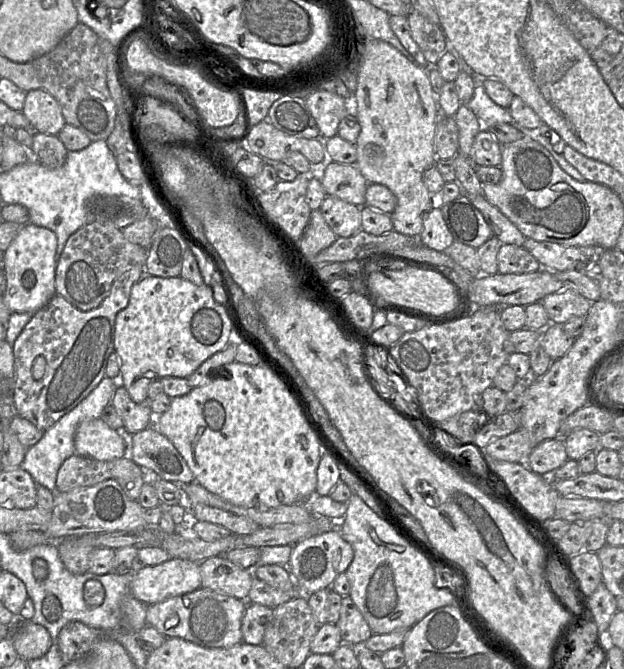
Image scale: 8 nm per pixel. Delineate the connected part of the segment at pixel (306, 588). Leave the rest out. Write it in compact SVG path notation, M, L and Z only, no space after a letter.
M337 527L320 534L308 536L293 545L287 568L296 587L303 595L309 595L331 587L335 578L345 573L354 557L352 546L343 539Z

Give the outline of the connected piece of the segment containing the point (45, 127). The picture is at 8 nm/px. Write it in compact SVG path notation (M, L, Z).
M34 89L26 92L21 112L32 131L58 135L66 124L60 105L46 90Z

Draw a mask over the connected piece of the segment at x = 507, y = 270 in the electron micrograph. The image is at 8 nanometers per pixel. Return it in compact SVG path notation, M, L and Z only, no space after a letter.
M502 244L497 260L501 274L526 274L542 268L540 262L524 247L513 244Z

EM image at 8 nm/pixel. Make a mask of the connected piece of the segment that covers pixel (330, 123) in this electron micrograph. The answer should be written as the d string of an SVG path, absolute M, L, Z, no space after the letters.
M314 91L305 102L317 124L322 140L336 135L340 120L349 113L348 99L333 92Z

